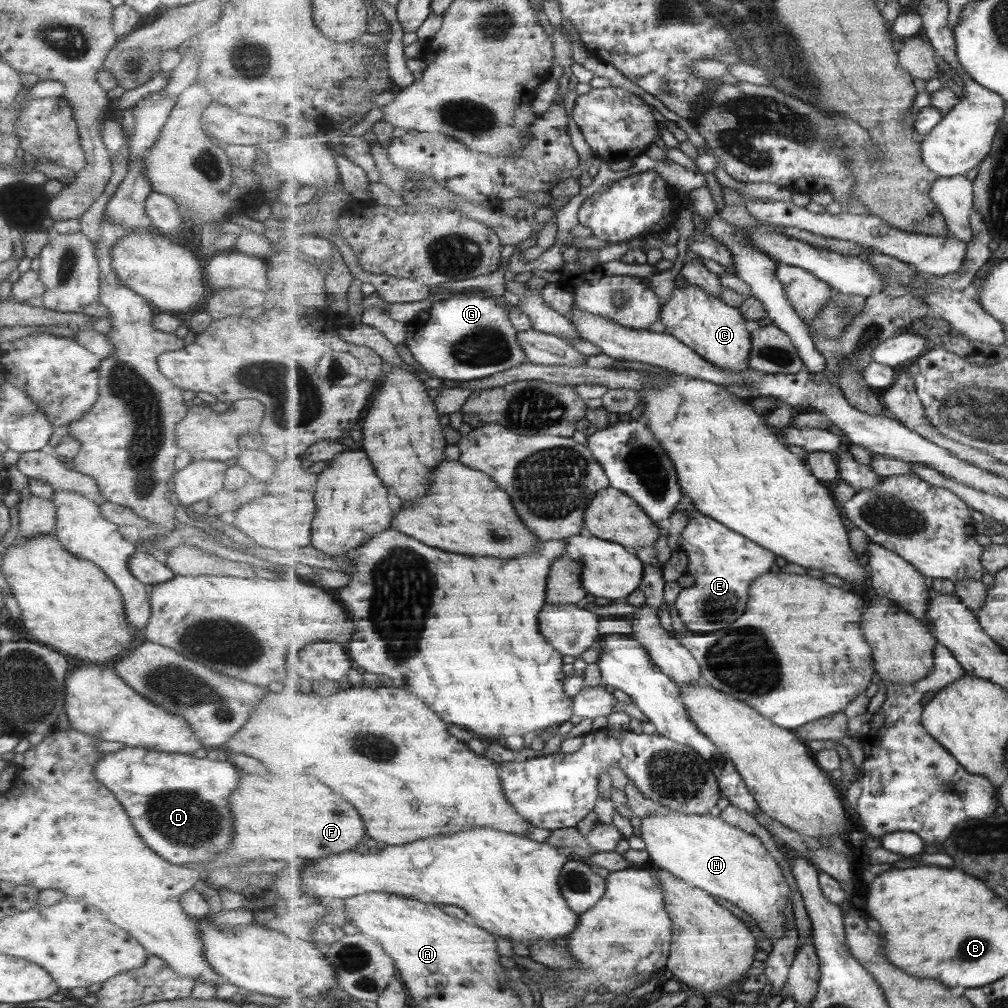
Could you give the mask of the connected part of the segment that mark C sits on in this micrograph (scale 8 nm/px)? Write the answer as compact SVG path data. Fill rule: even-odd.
M688 281L684 287L676 288L670 299L662 302L660 321L665 326L665 332L684 341L713 365L733 372L749 369L753 348L751 323L740 307L725 304L719 296L711 296L705 288Z

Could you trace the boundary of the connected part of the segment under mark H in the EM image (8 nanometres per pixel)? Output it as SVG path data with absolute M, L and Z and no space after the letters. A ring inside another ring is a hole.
M678 810L656 812L641 819L640 838L646 844L650 860L663 870L672 872L677 878L686 880L697 888L702 888L713 896L729 901L748 914L759 927L762 935L774 944L783 938L786 932L786 912L784 907L791 900L791 886L783 874L779 862L769 854L765 844L752 833L744 832L739 827L727 824L720 817L711 815L685 814Z

